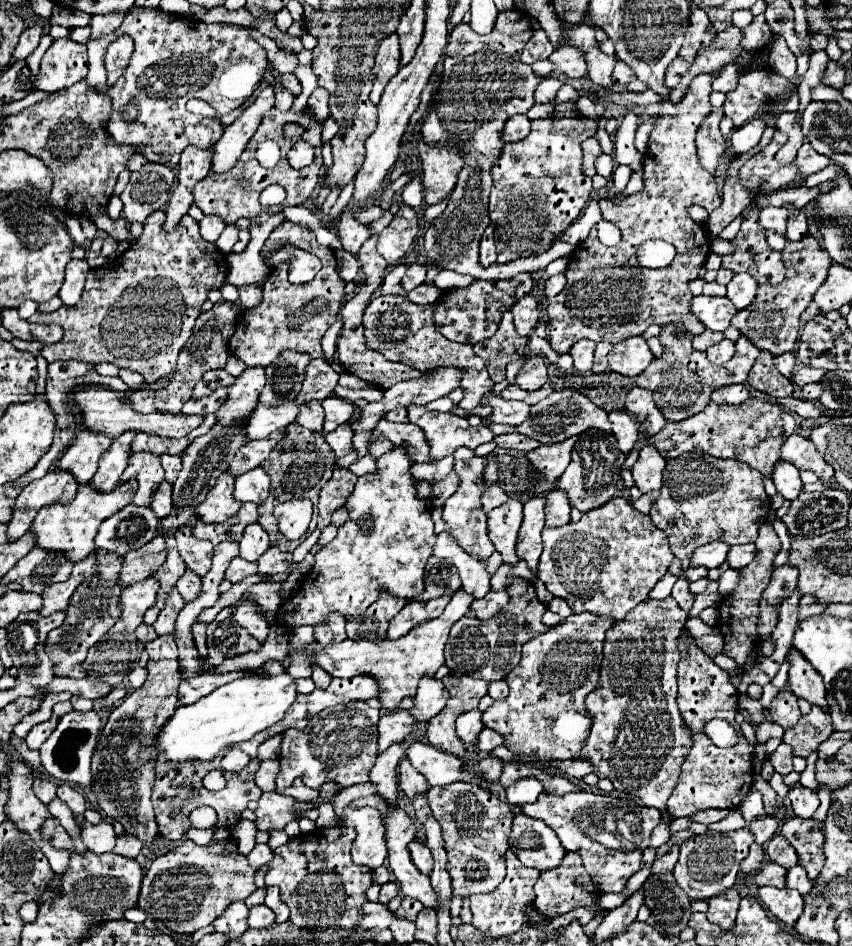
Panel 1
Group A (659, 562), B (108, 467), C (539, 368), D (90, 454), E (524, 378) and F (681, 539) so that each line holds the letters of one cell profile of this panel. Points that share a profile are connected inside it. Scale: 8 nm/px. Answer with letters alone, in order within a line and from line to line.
A
B
C E
D
F

